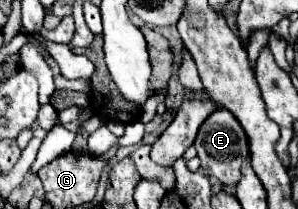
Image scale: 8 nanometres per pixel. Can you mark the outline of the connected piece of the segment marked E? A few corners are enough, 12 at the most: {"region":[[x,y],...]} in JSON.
{"region":[[223,107],[201,125],[195,149],[207,175],[237,185],[247,137]]}

